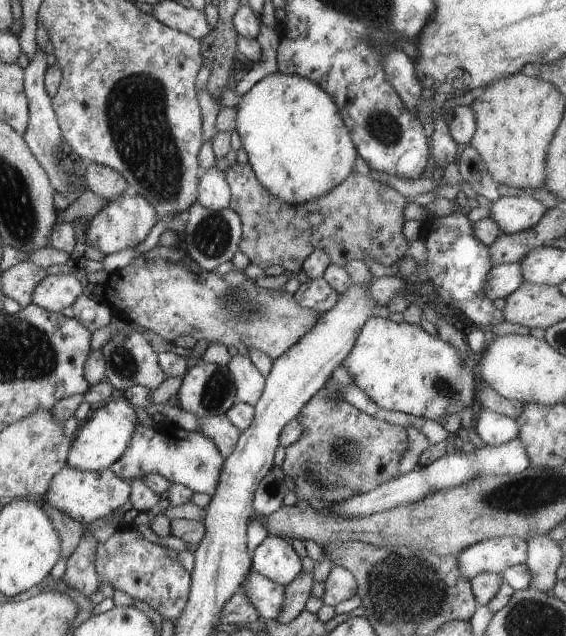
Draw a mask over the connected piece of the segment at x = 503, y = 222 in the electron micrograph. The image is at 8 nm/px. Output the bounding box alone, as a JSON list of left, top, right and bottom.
[490,192,549,235]

